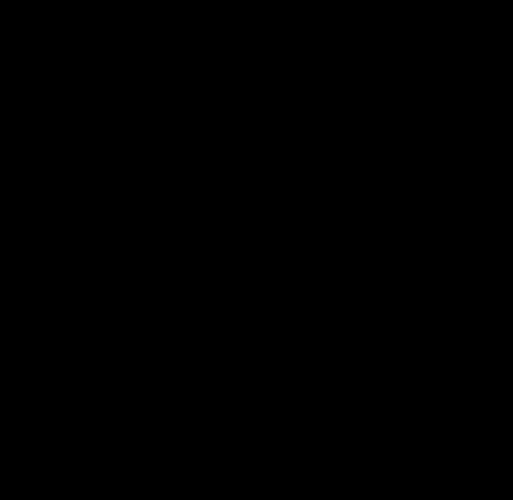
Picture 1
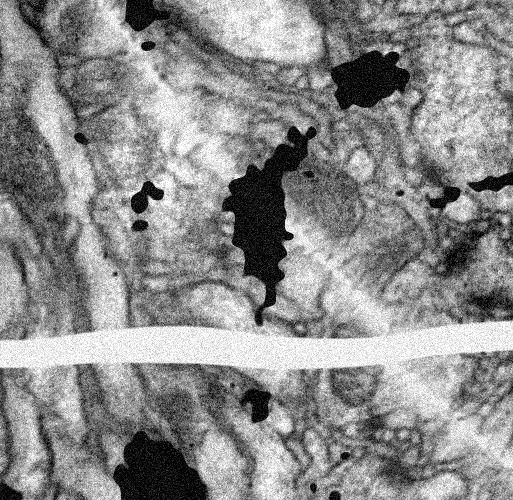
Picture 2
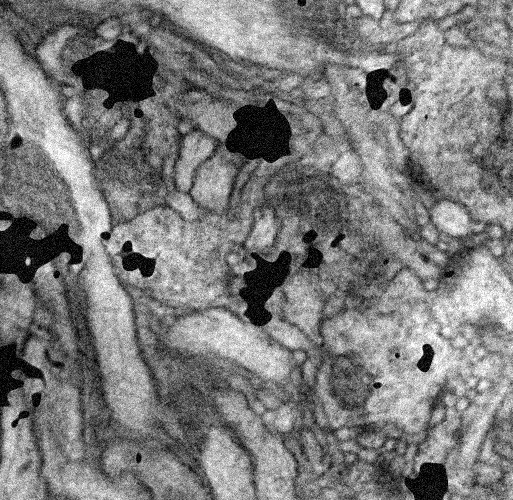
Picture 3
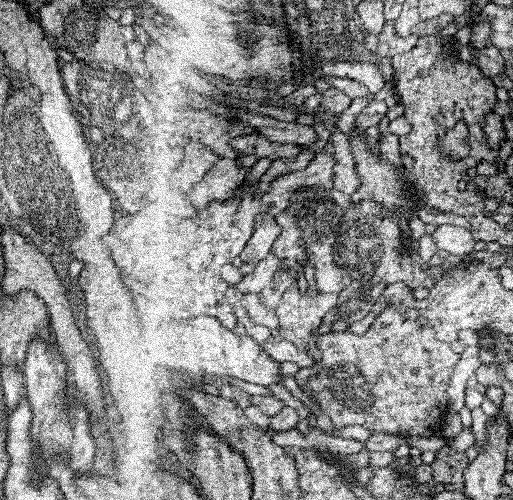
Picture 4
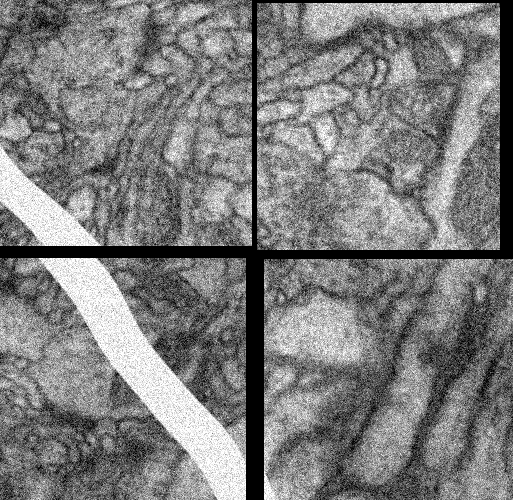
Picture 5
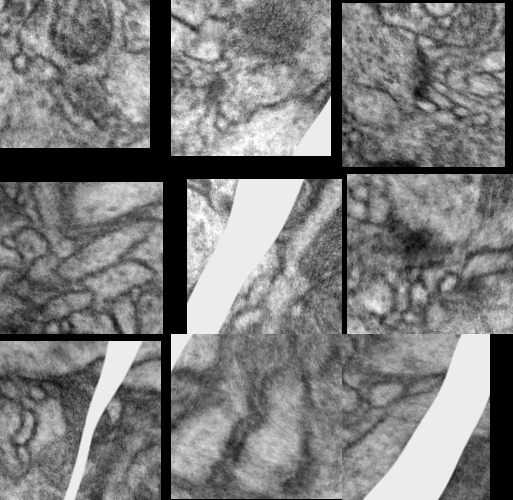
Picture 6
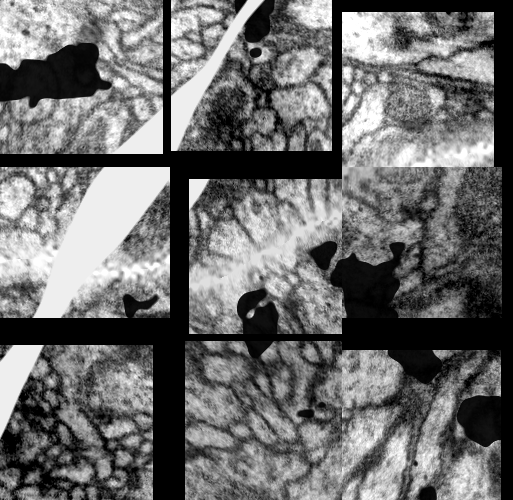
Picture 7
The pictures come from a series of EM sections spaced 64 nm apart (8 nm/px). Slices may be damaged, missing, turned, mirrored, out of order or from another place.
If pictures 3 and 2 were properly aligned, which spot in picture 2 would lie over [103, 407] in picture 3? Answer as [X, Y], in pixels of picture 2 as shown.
[105, 415]

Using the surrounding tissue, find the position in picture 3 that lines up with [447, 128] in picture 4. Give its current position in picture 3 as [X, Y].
[451, 102]

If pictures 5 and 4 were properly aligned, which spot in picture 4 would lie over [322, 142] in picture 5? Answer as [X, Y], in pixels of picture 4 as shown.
[197, 177]

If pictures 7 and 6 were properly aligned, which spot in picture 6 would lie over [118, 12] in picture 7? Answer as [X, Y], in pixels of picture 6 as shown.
[442, 48]

